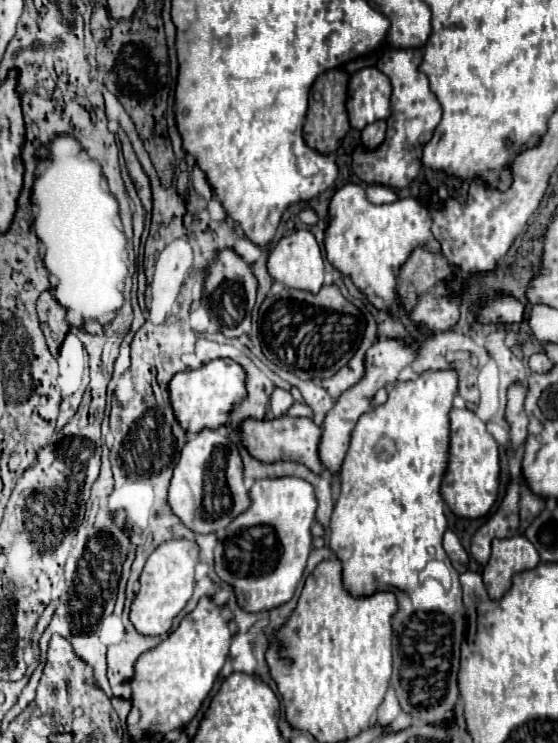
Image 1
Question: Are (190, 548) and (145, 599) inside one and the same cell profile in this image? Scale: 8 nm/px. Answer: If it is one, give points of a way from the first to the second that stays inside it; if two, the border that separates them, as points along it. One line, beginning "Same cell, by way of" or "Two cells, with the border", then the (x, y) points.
Same cell, by way of (173, 576)

